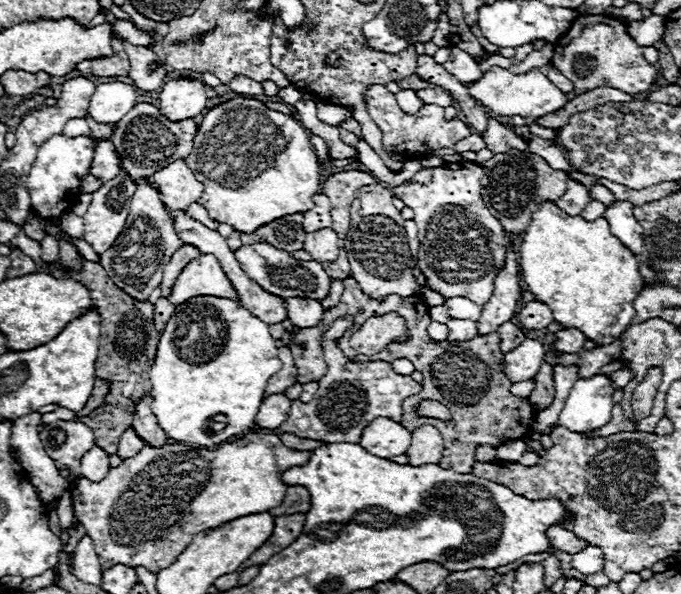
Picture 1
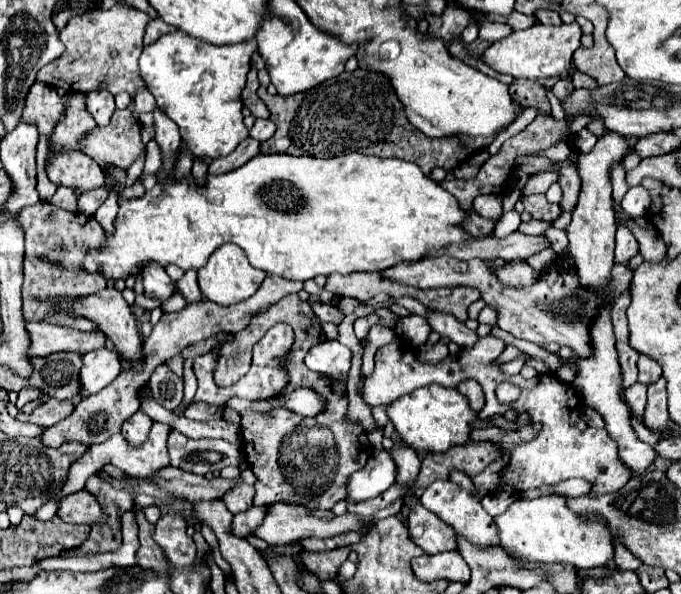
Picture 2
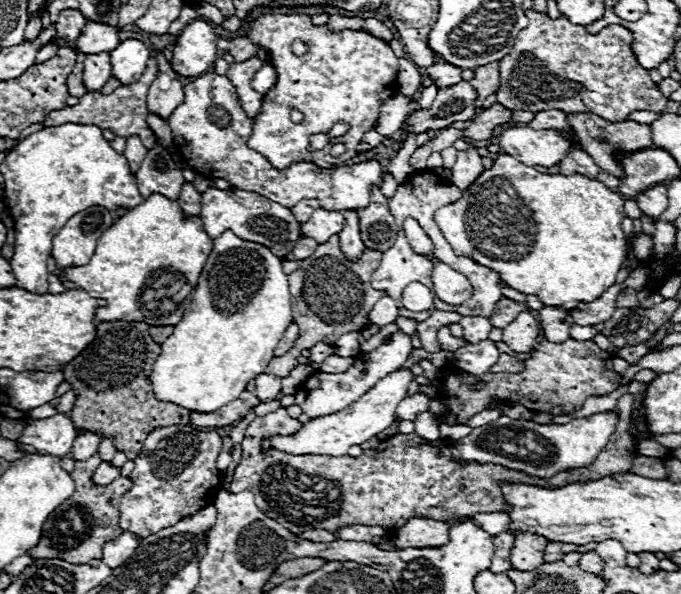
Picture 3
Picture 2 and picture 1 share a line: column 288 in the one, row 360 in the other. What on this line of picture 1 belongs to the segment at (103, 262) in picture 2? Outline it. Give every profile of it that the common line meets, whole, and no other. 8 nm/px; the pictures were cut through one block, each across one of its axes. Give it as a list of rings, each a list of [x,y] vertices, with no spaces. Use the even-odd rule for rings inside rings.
[[[194,296],[176,306],[176,312],[162,330],[156,360],[150,372],[152,412],[160,428],[164,428],[172,440],[194,442],[198,446],[220,444],[254,424],[264,400],[266,382],[280,370],[280,366],[276,340],[272,338],[266,322],[252,316],[252,312],[236,300]]]

